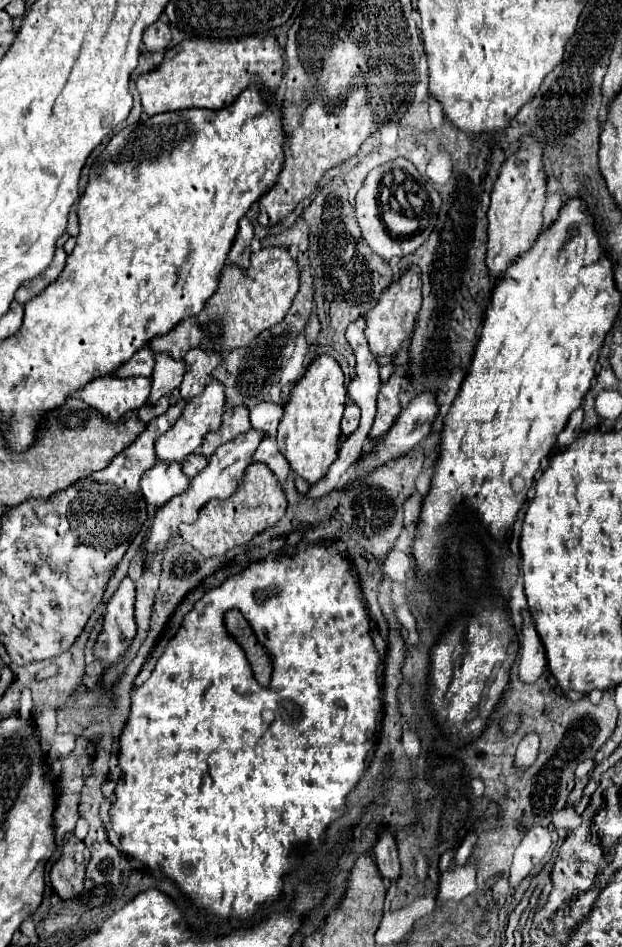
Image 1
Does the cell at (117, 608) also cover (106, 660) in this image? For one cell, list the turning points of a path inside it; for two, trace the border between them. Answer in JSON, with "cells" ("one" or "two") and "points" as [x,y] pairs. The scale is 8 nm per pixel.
{"cells":"one","points":[[110,620],[110,656]]}

